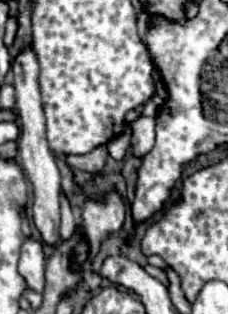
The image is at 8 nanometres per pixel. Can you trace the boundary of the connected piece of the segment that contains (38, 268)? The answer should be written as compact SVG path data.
M26 239L22 245L18 273L24 277L26 287L32 291L42 293L44 289L44 251L42 243L34 239Z

